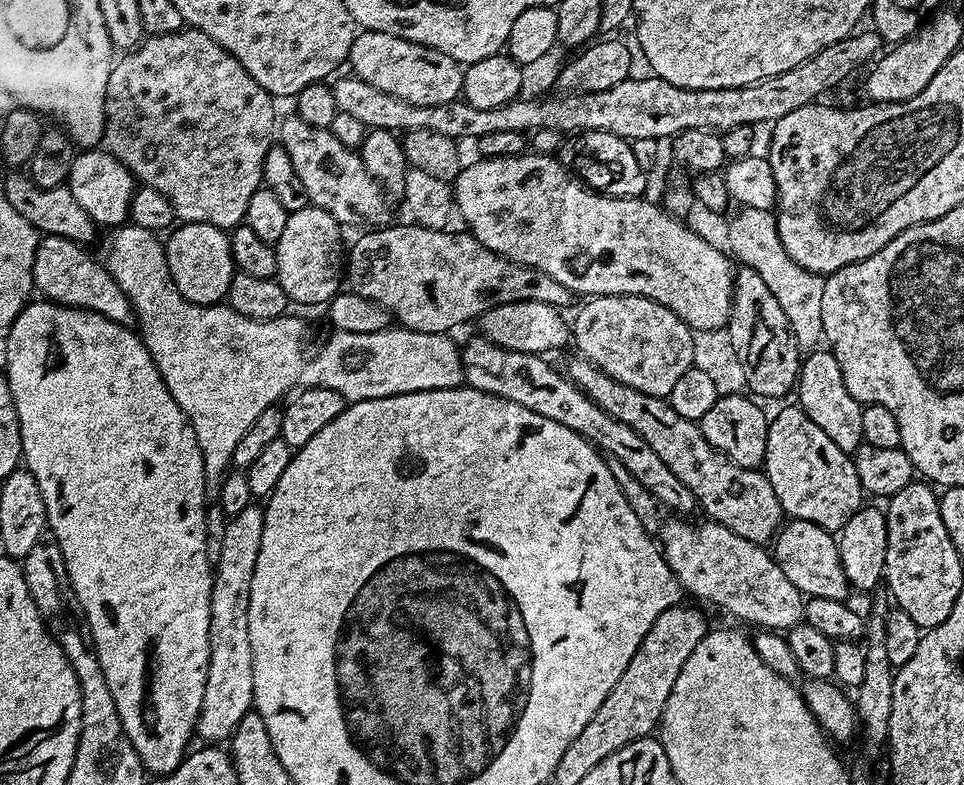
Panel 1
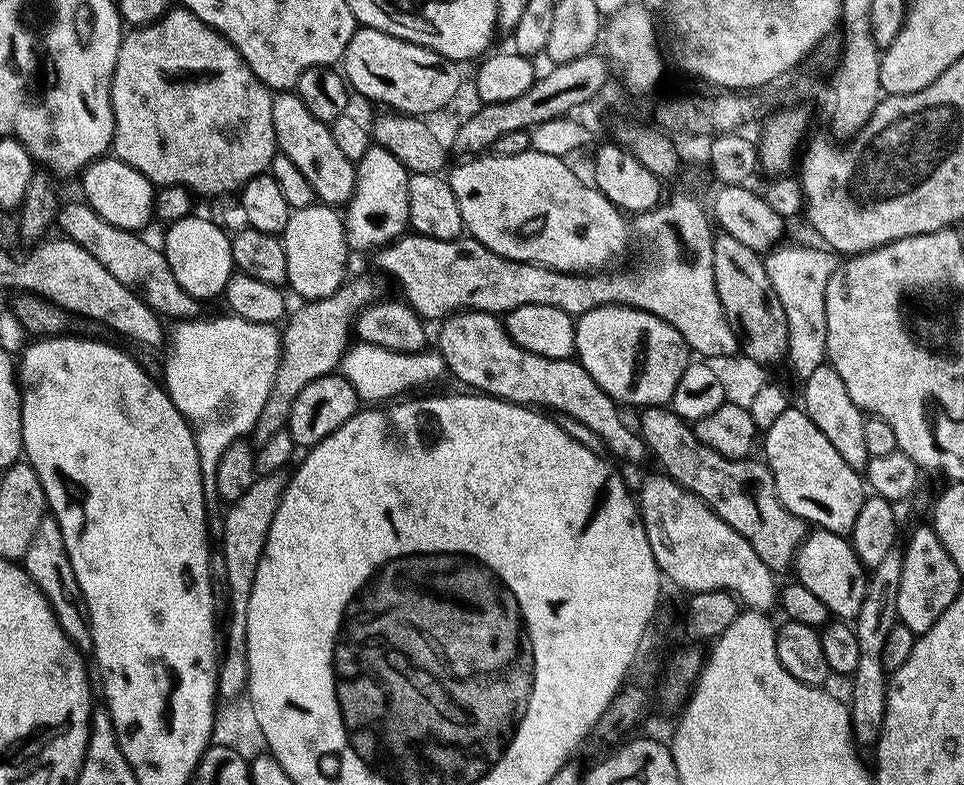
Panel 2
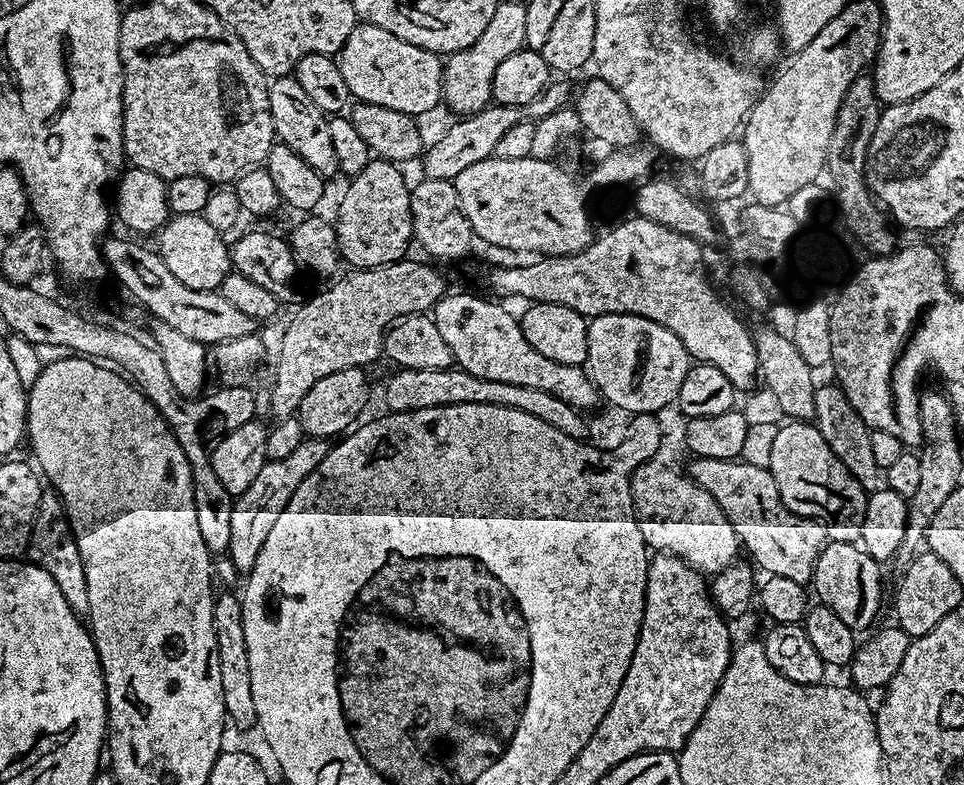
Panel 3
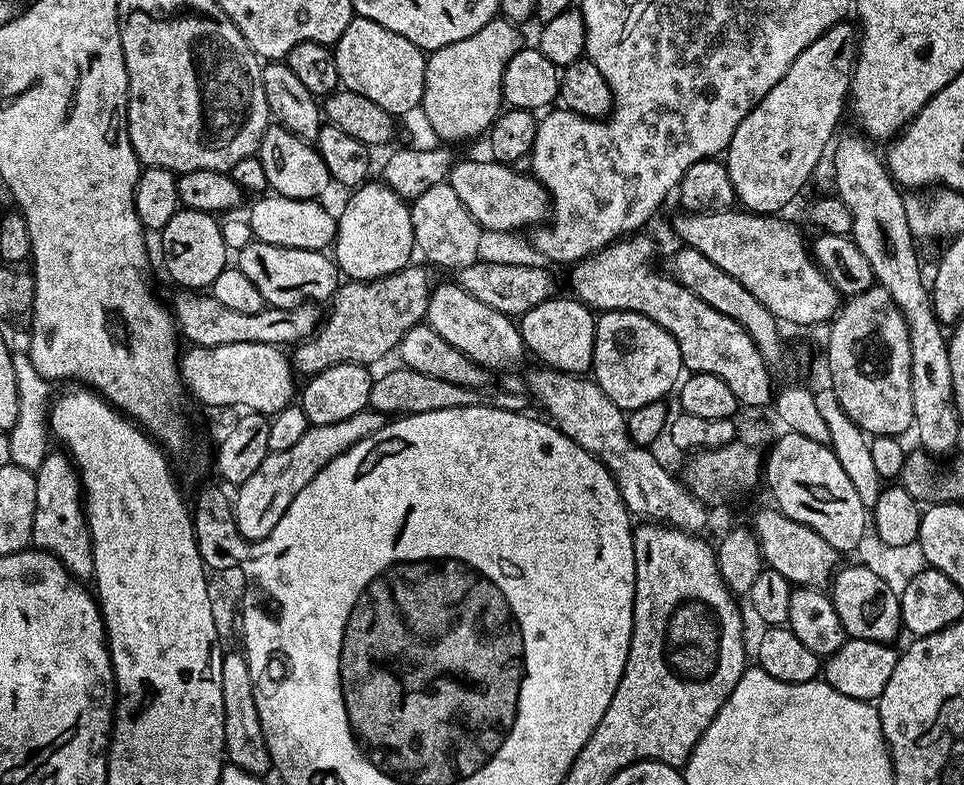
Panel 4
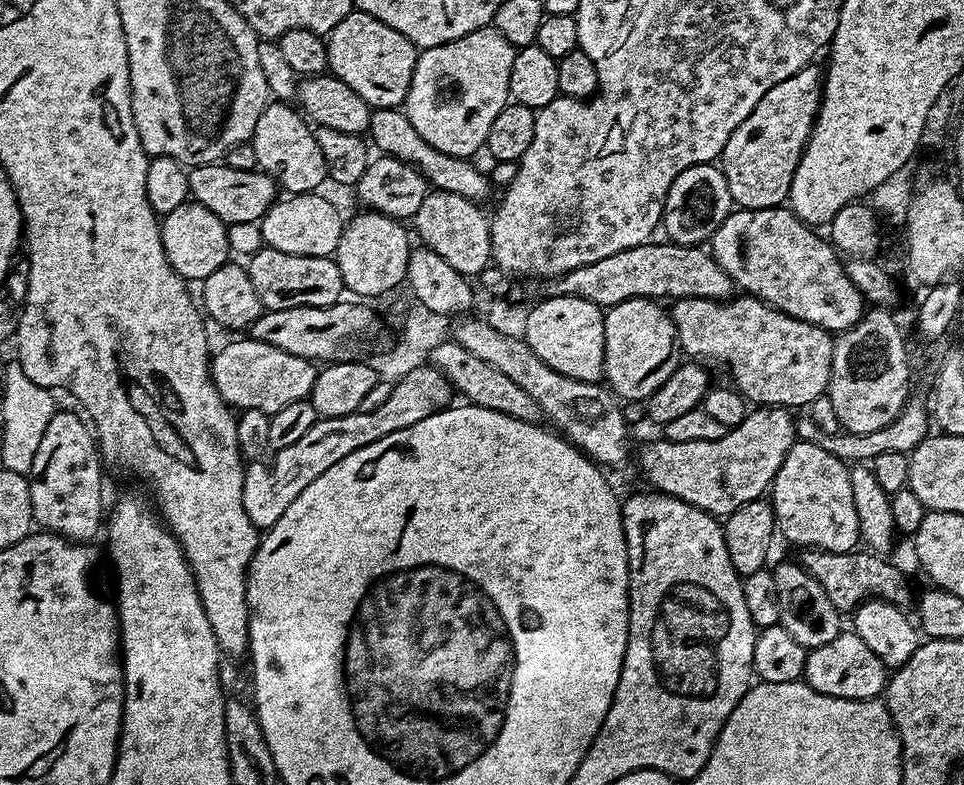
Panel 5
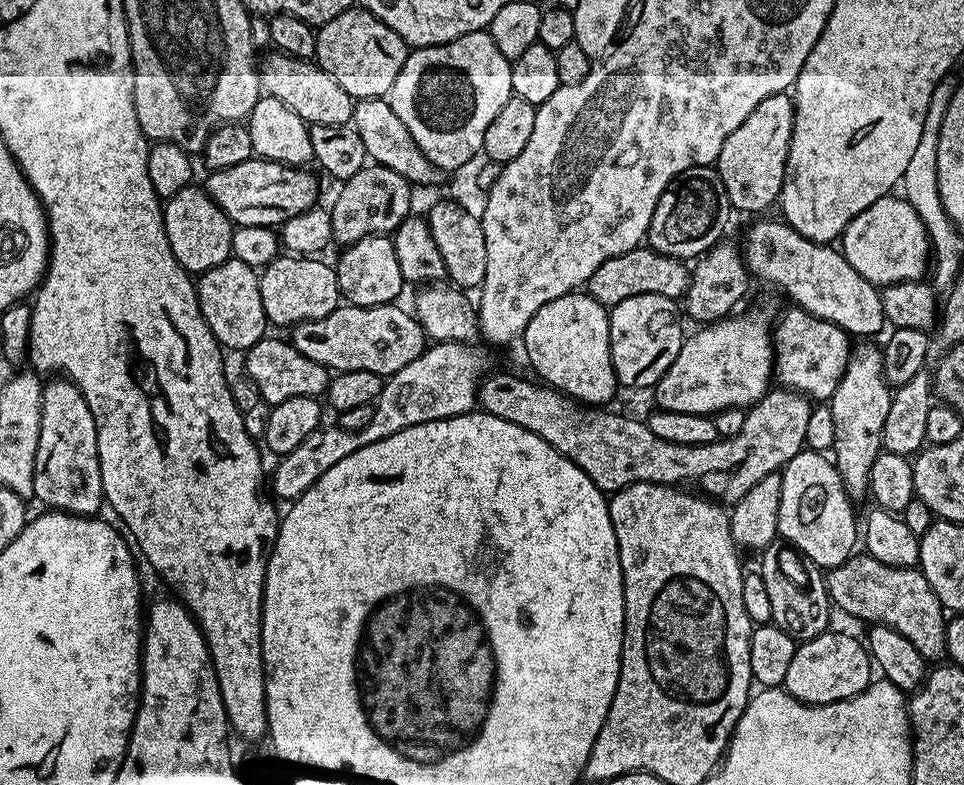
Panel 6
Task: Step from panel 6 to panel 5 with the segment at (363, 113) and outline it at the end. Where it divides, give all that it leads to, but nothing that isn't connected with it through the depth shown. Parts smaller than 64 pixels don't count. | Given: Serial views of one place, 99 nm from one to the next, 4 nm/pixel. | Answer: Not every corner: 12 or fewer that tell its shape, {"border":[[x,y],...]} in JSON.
{"border":[[375,109],[371,143],[435,191],[484,202],[490,180],[471,159],[434,150],[403,111]]}

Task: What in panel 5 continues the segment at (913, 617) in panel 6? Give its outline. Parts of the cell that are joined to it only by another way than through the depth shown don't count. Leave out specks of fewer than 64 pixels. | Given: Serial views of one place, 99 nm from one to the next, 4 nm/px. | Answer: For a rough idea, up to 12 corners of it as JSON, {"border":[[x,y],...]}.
{"border":[[809,548],[802,563],[841,614],[907,605],[908,580],[872,550]]}

